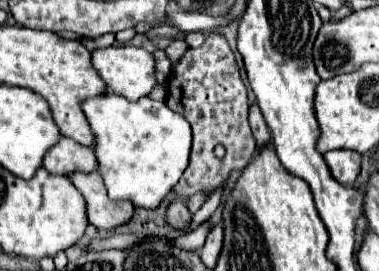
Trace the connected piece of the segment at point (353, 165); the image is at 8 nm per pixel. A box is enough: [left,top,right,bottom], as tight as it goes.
[323,150,361,184]

